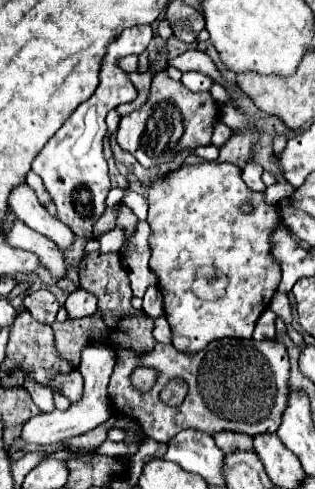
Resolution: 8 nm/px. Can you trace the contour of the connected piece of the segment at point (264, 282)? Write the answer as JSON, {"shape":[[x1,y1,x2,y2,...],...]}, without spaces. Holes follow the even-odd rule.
{"shape":[[218,162,180,166,166,176,158,176,150,182,148,202,150,210,146,222,150,226,150,268,156,272,158,288,164,296,164,312,172,326,174,348,180,352,198,352,212,340,252,338,256,320,268,308,268,302,280,284,282,270,270,250,272,230,282,224,280,206,268,204,264,194,252,192,244,184,238,166],[248,200,254,204,254,212,242,214,240,206],[204,264,210,264,210,268,202,268],[198,266,202,268,200,274,196,272]]}

